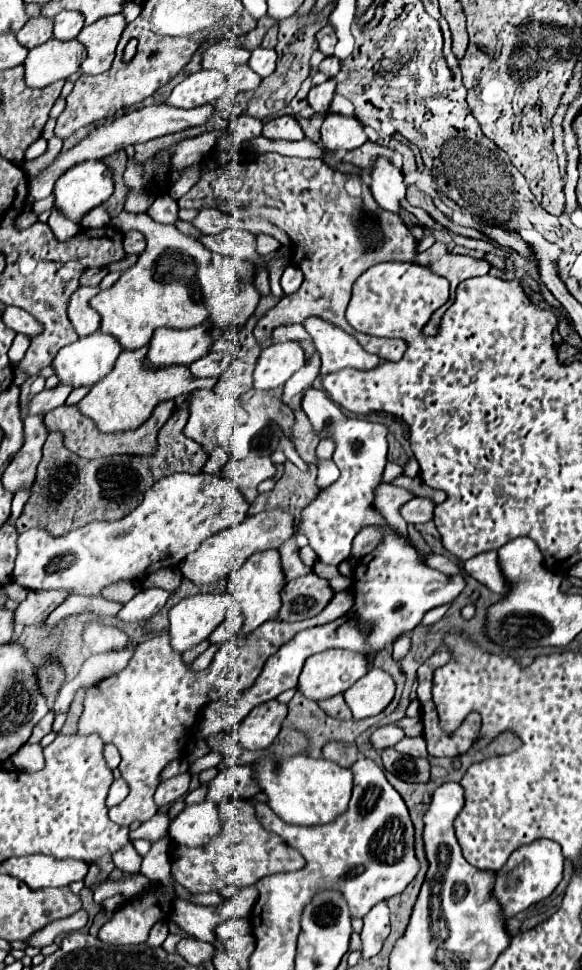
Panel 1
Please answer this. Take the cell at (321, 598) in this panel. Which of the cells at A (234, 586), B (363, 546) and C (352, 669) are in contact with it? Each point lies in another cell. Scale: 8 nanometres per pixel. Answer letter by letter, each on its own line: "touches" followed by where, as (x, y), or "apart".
A: touches (280, 598)
B: apart
C: apart

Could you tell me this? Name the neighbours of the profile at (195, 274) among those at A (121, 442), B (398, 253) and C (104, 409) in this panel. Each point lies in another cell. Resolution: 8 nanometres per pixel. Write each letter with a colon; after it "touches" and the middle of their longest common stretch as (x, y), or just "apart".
A: apart
B: touches (235, 204)
C: touches (134, 348)

